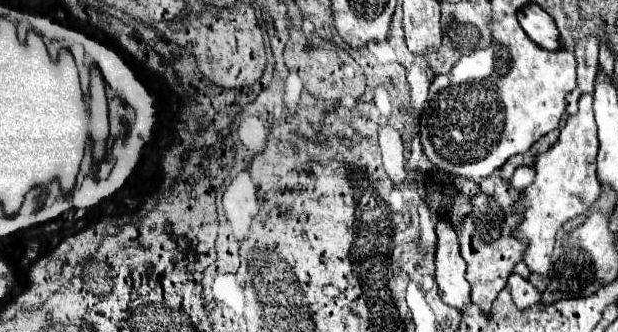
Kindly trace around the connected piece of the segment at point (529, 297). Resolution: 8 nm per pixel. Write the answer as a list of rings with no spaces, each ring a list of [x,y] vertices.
[[[512,273],[508,279],[508,289],[512,293],[512,299],[516,303],[518,309],[528,309],[530,305],[540,301],[540,291],[524,277],[520,277],[518,273]]]

